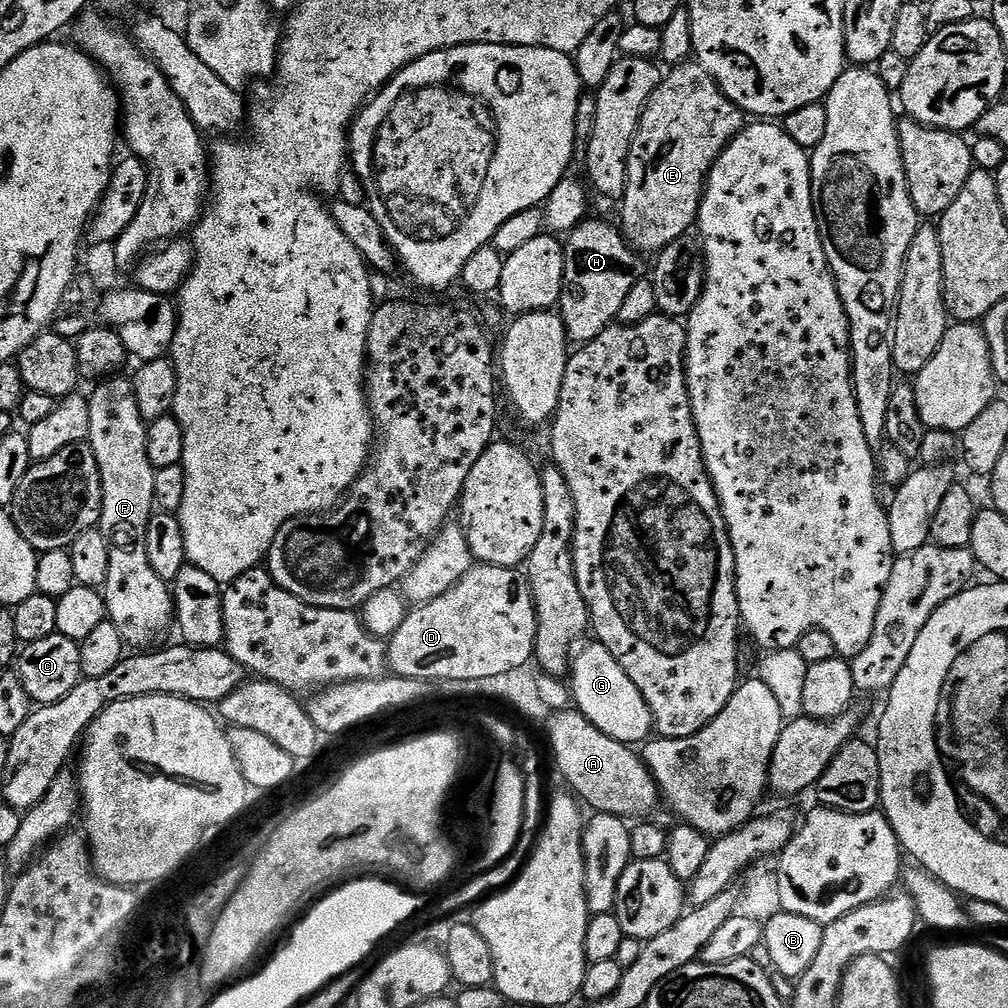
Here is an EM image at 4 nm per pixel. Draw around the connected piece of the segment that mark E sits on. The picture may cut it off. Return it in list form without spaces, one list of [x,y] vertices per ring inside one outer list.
[[[698,62],[677,64],[669,72],[672,73],[669,76],[667,73],[654,90],[634,134],[634,142],[628,155],[628,181],[623,201],[619,205],[619,227],[625,240],[640,254],[658,254],[663,248],[670,246],[670,242],[693,231],[700,215],[708,171],[746,123],[745,113],[740,111],[733,100],[726,98],[713,76]]]

